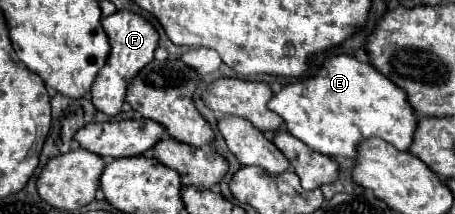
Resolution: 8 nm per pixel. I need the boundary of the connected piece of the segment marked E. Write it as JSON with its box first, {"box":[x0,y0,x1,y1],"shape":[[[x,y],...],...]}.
{"box":[270,55,418,161],"shape":[[[336,55],[324,61],[322,69],[298,83],[286,85],[280,93],[276,93],[270,99],[270,109],[276,111],[280,117],[284,117],[284,123],[290,131],[290,135],[304,141],[314,151],[328,155],[328,157],[346,157],[356,161],[358,159],[358,147],[368,137],[380,137],[386,143],[394,145],[396,149],[408,151],[414,139],[414,131],[418,127],[418,119],[414,115],[414,109],[408,107],[408,95],[404,89],[388,81],[388,77],[380,75],[370,63],[360,63],[356,57],[350,55]]]}

